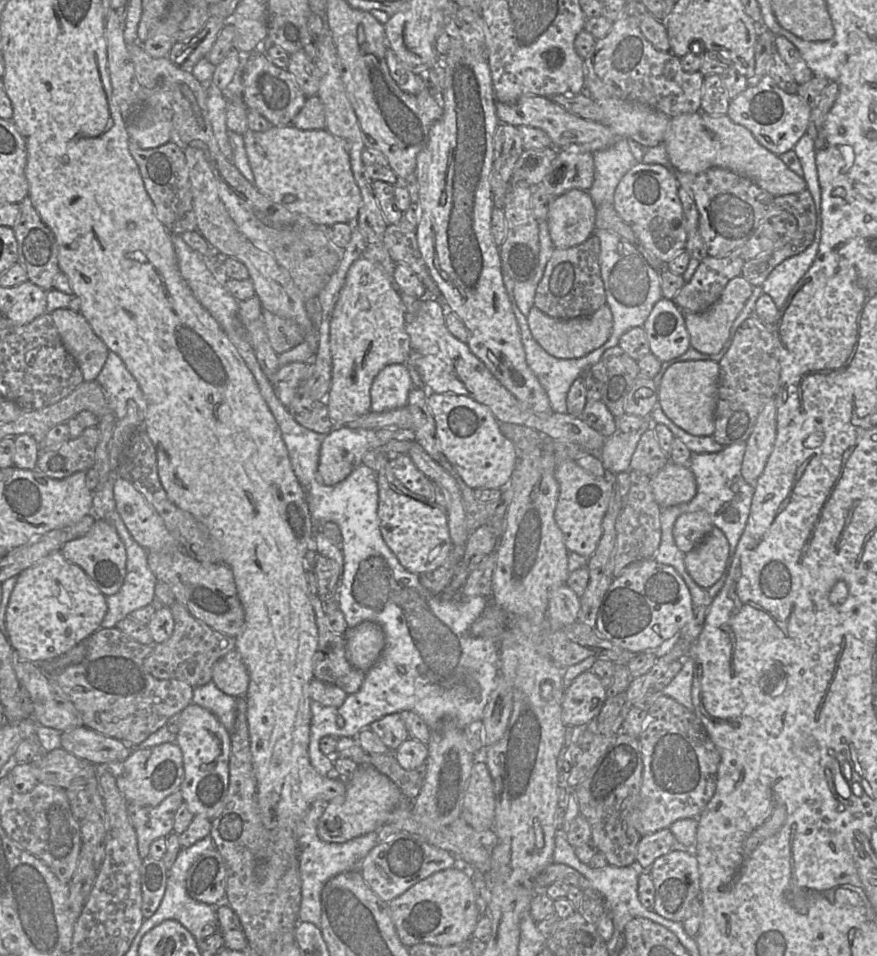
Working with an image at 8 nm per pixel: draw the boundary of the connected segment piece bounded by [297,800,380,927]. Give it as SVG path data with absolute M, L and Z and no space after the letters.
M323 800L313 802L297 826L298 867L302 882L298 919L299 922L310 922L318 927L321 920L321 891L325 883L340 873L357 870L369 851L380 842L377 831L353 838L344 843L329 843L321 840L317 834L317 827L327 804L328 802Z

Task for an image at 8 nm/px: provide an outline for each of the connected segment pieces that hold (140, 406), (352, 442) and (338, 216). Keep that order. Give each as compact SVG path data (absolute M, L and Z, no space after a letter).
M109 351L96 382L104 390L110 412L116 420L127 414L128 401L133 400L137 405L137 415L140 417L142 428L147 410L146 400L138 382L116 353Z
M335 426L322 441L319 453L318 476L326 486L336 485L345 480L362 462L364 454L373 448L384 446L396 439L397 431L390 428L349 429Z
M289 124L272 126L263 132L247 129L242 137L254 176L253 184L262 195L322 227L340 222L353 224L361 207L361 192L351 169L349 155L335 136L325 129L301 130Z

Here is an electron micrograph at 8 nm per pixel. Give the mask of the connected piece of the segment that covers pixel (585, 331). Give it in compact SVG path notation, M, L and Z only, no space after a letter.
M607 305L593 314L572 320L560 320L533 307L527 315L527 323L535 341L551 356L560 359L577 359L603 346L613 329L613 315Z

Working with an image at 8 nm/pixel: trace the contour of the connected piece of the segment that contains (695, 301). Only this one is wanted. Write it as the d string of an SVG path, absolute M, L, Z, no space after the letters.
M710 168L698 174L674 170L674 175L678 184L693 197L699 213L698 232L709 255L672 299L683 312L700 313L707 310L718 301L728 282L737 276L746 279L753 287L761 286L776 266L813 244L817 212L807 189L798 194L774 196L750 179L723 168Z

